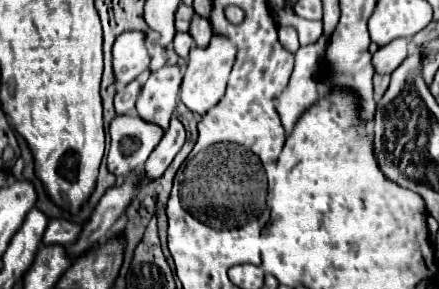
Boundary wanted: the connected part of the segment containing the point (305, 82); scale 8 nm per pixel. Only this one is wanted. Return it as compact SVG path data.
M328 39L312 43L310 47L300 47L296 53L296 67L290 77L290 83L282 97L278 99L278 113L282 125L288 133L292 133L300 115L318 101L318 67L322 63L322 55L326 51Z

